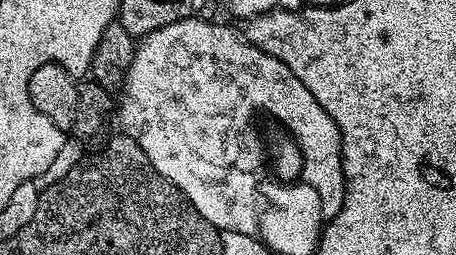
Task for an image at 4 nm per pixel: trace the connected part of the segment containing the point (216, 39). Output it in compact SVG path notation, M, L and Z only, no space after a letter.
M194 17L163 25L144 36L134 46L133 59L125 70L115 119L120 130L131 136L139 149L143 149L147 161L151 161L156 171L178 187L189 198L193 208L211 221L218 231L256 236L261 170L267 167L267 147L261 144L261 135L253 124L260 111L274 115L290 131L286 132L301 148L304 159L303 182L319 193L325 217L337 215L345 196L339 127L331 121L327 109L315 101L311 89L307 89L307 85L303 85L303 81L299 81L299 77L295 77L283 61L251 45L240 30L232 31L221 23L208 23L205 17Z

